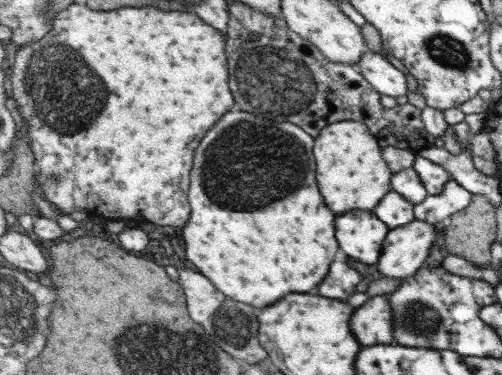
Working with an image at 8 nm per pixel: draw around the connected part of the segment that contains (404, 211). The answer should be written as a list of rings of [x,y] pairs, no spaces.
[[[392,189],[377,205],[377,209],[373,211],[392,231],[392,229],[415,221],[413,209],[415,209],[415,203],[411,203],[408,199],[405,199],[405,196]]]

